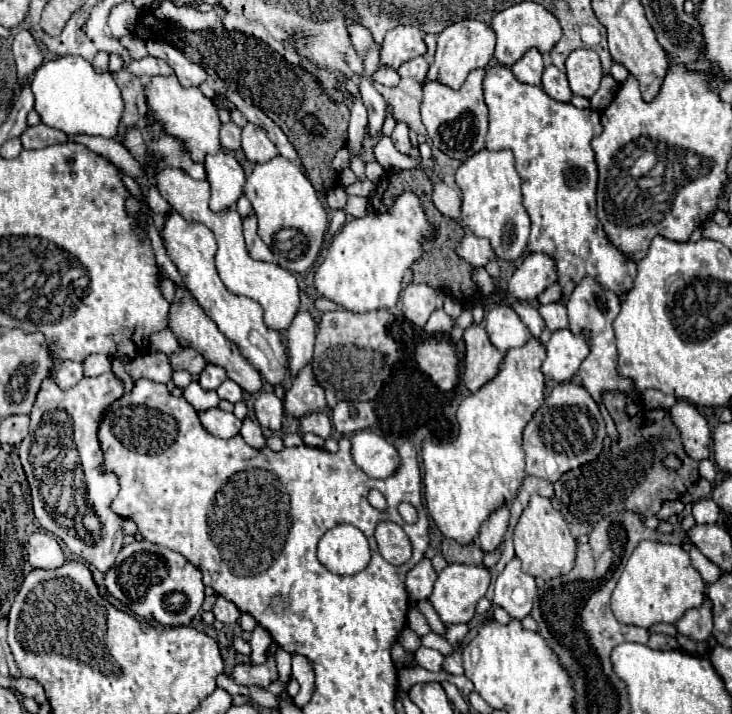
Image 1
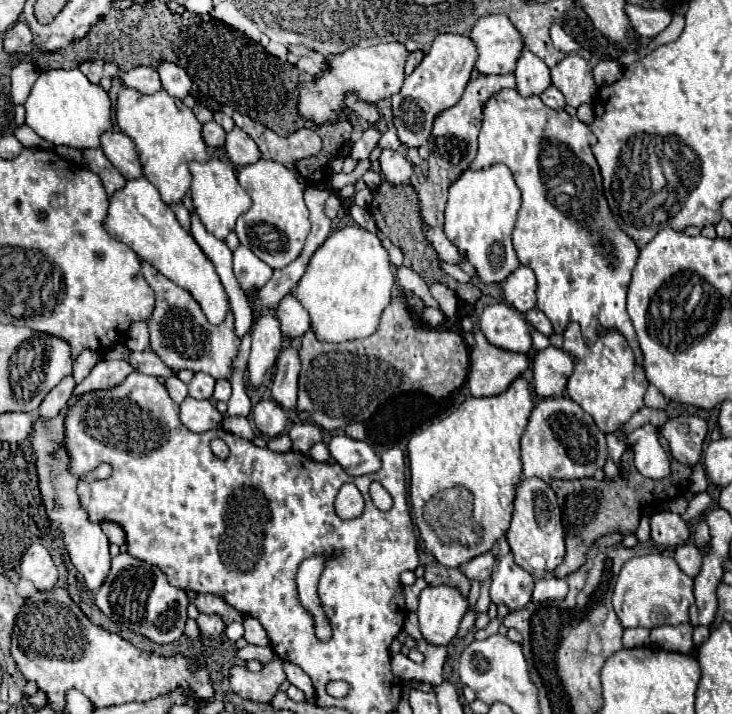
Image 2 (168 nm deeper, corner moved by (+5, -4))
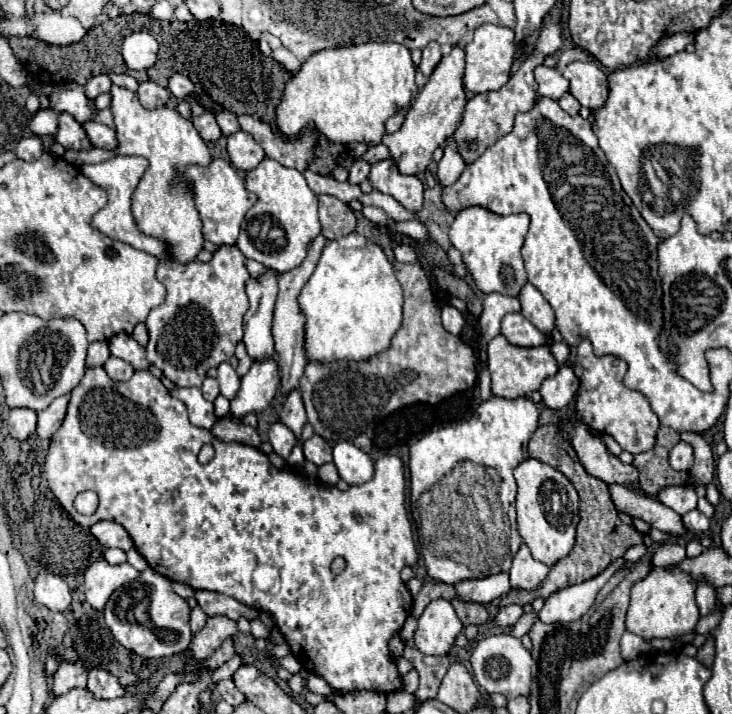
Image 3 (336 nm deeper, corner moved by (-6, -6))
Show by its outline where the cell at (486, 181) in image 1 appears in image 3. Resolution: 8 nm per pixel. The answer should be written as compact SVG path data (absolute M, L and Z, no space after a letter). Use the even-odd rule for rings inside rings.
M466 208L456 214L450 228L450 242L462 254L464 266L474 278L476 286L484 292L498 292L504 296L518 296L522 286L526 284L526 270L520 256L526 232L528 232L528 216L512 214L512 216L496 216L484 208Z

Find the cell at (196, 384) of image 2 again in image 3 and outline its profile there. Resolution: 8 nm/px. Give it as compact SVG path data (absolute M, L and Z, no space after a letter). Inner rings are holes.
M206 376L206 380L204 380L204 384L202 384L202 394L204 394L204 398L206 400L210 400L210 402L214 402L216 400L216 396L220 394L220 388L218 388L218 380L216 378L210 378L210 376Z

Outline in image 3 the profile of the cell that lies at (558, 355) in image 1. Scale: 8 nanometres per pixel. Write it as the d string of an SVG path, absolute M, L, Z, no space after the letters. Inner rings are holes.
M560 366L558 374L548 378L542 388L542 402L552 408L552 410L562 410L570 404L570 400L574 398L578 390L578 378L574 376L574 370L568 366Z

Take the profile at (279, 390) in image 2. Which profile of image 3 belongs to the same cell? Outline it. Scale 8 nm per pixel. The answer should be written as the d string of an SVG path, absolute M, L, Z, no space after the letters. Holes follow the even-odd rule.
M290 392L280 414L278 414L278 422L282 422L284 426L288 426L296 436L300 436L304 424L306 424L306 410L304 404L300 400L300 392Z

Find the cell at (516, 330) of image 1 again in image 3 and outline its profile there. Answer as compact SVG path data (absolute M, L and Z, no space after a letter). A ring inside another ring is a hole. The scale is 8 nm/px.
M520 312L504 316L504 320L502 320L502 334L514 346L528 346L530 348L530 346L542 346L542 344L548 342L548 336L544 336Z

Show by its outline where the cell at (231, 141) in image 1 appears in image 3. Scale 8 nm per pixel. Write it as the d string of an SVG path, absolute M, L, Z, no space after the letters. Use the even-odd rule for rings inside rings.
M204 112L202 116L192 116L192 124L204 142L216 142L222 136L212 112Z

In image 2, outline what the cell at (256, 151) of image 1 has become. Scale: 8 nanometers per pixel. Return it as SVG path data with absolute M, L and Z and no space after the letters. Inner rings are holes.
M233 128L227 134L227 142L225 142L225 150L227 156L233 164L237 166L249 166L255 164L261 158L259 146L253 142L253 138L249 138L249 134L245 134L241 128Z

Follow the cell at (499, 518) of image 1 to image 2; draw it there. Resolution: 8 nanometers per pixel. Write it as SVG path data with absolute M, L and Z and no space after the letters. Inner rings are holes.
M489 550L489 552L483 552L483 554L471 558L469 562L465 562L465 566L461 570L465 570L465 574L469 574L471 580L483 582L487 576L491 576L493 564L495 564L495 552Z

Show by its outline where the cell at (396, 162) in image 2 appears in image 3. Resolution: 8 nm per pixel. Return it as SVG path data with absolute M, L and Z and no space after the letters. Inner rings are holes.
M390 158L372 164L368 180L374 190L392 196L408 212L416 214L422 210L424 204L422 182L416 176L400 176L400 172L396 172L396 164L392 164Z

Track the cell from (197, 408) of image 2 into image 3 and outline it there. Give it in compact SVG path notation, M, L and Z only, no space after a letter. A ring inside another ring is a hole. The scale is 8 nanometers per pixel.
M174 386L172 390L168 390L170 396L182 400L188 408L188 414L190 414L190 422L198 428L212 428L214 422L216 422L216 414L214 414L214 406L212 402L204 400L200 388L180 388L180 386Z

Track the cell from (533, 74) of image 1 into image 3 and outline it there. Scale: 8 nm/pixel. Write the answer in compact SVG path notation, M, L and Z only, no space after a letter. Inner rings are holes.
M538 66L534 70L534 76L536 76L536 82L538 82L538 94L540 96L560 100L562 94L568 92L568 80L558 70Z

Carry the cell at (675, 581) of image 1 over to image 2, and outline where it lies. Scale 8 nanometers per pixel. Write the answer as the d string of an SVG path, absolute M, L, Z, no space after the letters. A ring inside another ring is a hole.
M663 554L635 556L625 562L619 572L615 592L613 592L613 610L623 628L657 628L657 626L679 626L689 620L689 606L693 604L693 578L681 572L679 564Z

